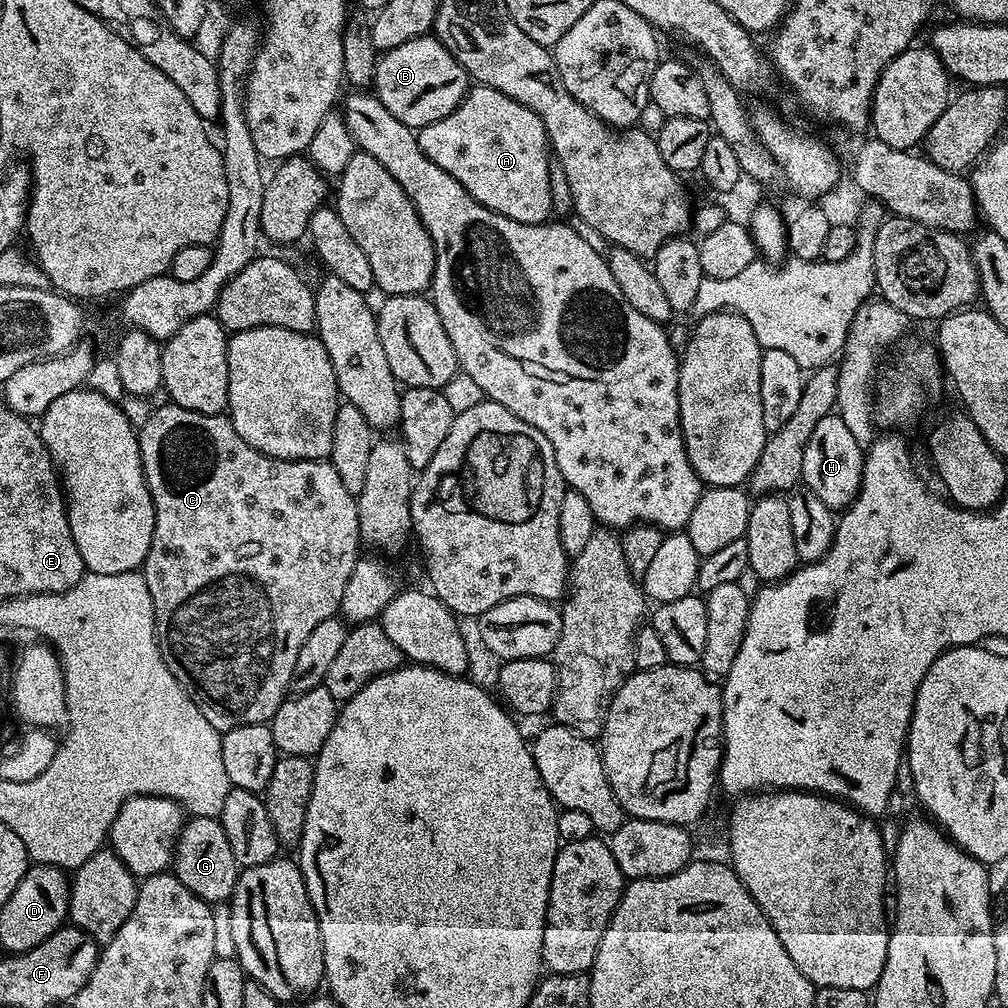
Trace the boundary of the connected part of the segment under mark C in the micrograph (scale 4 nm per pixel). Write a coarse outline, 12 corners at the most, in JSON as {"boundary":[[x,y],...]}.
{"boundary":[[164,402],[138,435],[156,645],[268,724],[362,549],[331,459]]}

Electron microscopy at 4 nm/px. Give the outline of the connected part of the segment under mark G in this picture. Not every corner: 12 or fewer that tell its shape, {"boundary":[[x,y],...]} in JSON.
{"boundary":[[217,817],[185,819],[174,875],[213,906],[241,871]]}

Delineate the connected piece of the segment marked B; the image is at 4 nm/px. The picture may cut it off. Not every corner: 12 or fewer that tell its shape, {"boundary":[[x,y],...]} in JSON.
{"boundary":[[435,35],[376,61],[374,94],[419,130],[464,101],[470,77]]}

